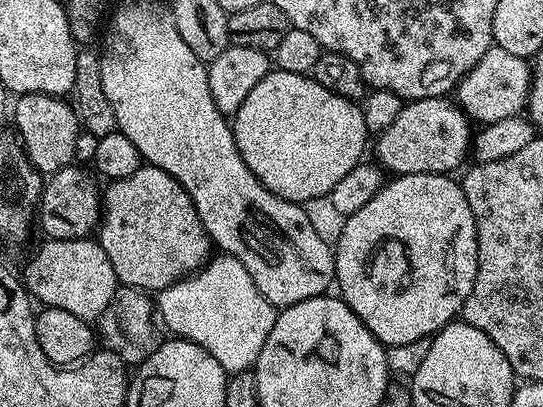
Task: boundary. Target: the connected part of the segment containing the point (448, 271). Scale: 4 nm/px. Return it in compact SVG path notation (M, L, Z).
M402 174L385 181L381 190L374 196L374 200L362 204L358 212L347 215L343 219L344 227L340 230L340 239L334 242L334 253L336 256L336 277L335 285L340 285L339 297L351 308L370 328L373 336L382 343L383 346L397 346L398 344L414 344L414 340L431 338L449 322L453 321L463 311L464 301L470 296L474 288L474 280L478 272L478 240L476 239L476 225L474 224L474 212L470 212L470 204L466 204L463 185L459 181L455 182L455 177L446 174Z

